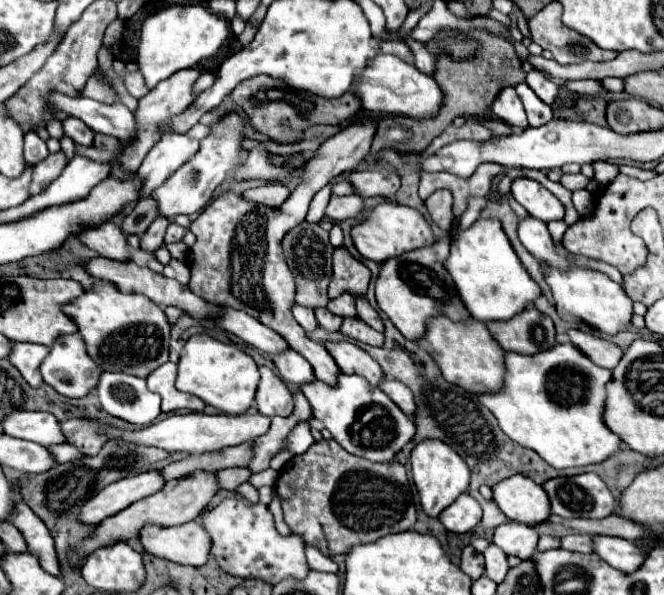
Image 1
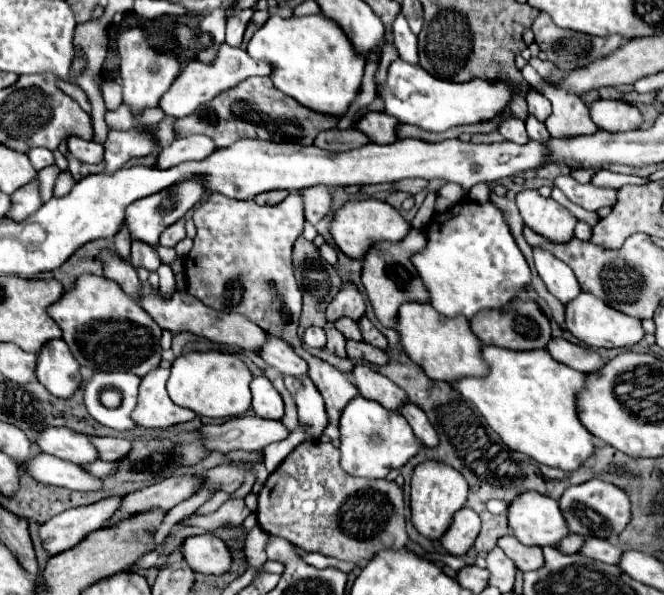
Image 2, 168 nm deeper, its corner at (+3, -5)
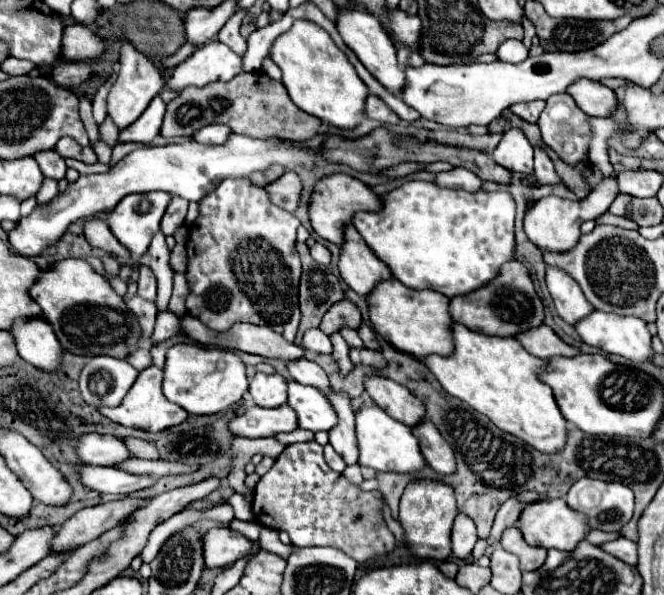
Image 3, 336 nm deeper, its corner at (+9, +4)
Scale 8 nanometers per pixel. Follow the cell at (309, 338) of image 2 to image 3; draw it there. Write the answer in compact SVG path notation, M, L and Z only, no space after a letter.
M308 330L308 334L304 334L304 348L312 350L316 354L332 354L332 344L330 338L322 332L322 330Z

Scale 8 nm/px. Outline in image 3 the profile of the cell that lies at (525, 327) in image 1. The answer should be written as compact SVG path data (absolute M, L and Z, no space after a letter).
M510 260L500 268L500 274L486 282L482 288L464 294L464 296L456 296L450 298L450 316L452 320L464 324L470 330L488 334L488 336L514 336L518 332L530 330L534 326L542 324L544 318L544 308L542 308L542 300L538 298L530 272L528 268L518 262L518 260Z

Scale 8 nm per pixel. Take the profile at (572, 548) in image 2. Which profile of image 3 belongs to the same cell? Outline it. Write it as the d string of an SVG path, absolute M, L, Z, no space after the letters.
M592 530L592 534L588 534L588 538L586 540L590 540L592 544L606 544L608 540L616 540L616 538L620 538L622 534L620 532L614 532L614 534L608 534L608 532L598 532L598 530Z

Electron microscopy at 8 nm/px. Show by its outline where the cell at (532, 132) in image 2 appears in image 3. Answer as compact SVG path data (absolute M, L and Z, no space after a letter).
M534 150L534 176L538 178L538 184L564 184L544 150Z

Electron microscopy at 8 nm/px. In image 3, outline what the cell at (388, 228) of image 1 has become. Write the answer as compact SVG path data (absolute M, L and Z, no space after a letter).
M338 172L338 174L330 174L324 176L316 186L314 192L310 196L310 204L308 204L308 216L310 216L310 224L314 228L314 232L334 244L340 244L344 240L344 226L350 224L352 216L358 210L380 210L380 198L366 186L362 184L358 178Z

